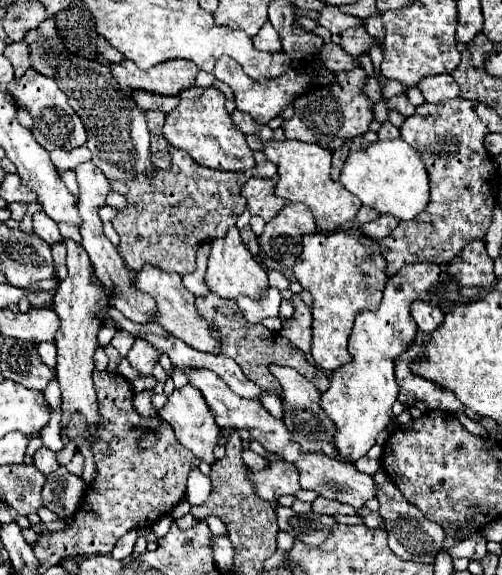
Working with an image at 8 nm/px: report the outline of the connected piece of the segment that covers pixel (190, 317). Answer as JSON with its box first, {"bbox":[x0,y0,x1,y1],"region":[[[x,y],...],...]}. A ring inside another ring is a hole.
{"bbox":[134,267,220,353],"region":[[[144,267],[144,271],[134,275],[134,287],[138,291],[144,291],[156,299],[158,313],[156,313],[156,323],[162,325],[170,335],[182,339],[186,345],[204,351],[204,353],[220,353],[220,341],[212,335],[212,327],[208,321],[196,311],[194,307],[194,295],[182,285],[182,277],[178,273],[166,273],[160,271],[158,267]]]}

